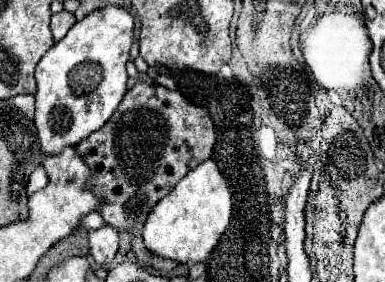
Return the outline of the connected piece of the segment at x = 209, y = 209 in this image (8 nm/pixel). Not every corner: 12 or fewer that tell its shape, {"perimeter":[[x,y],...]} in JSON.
{"perimeter":[[210,159],[150,211],[144,245],[206,261],[232,217]]}

